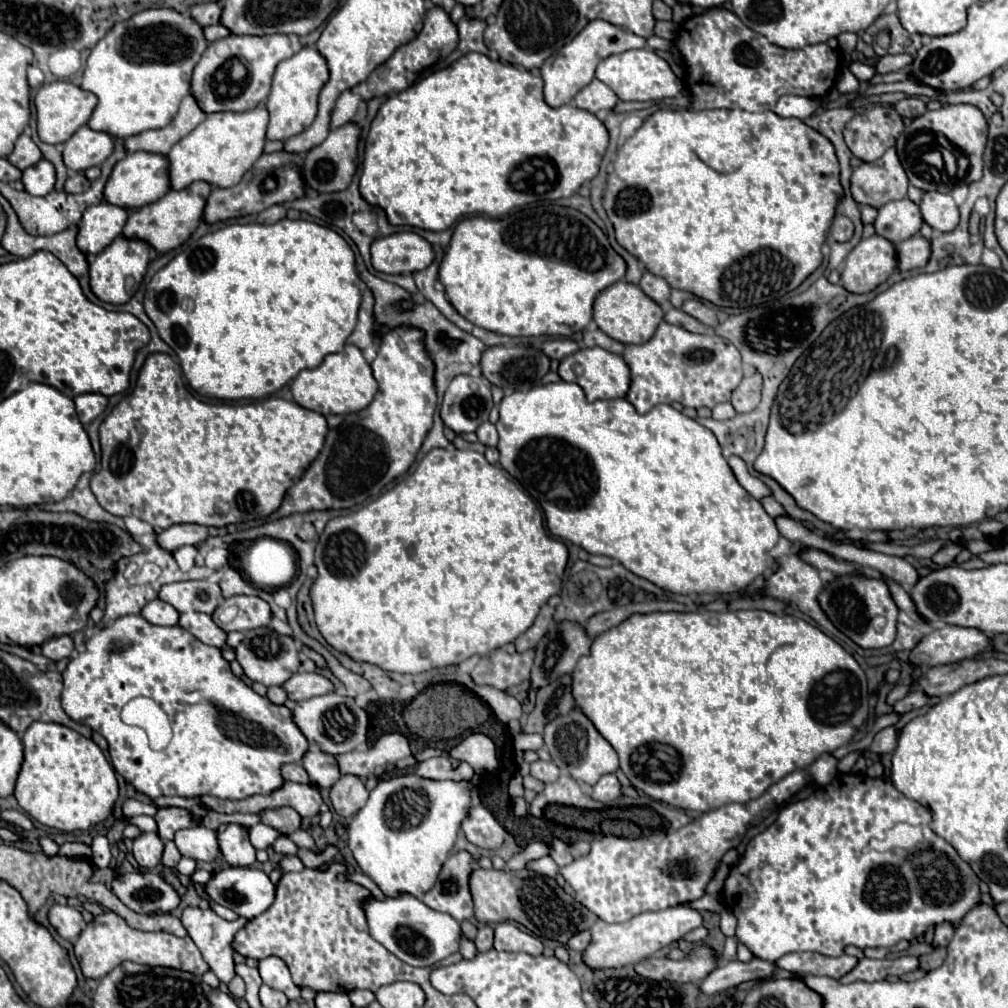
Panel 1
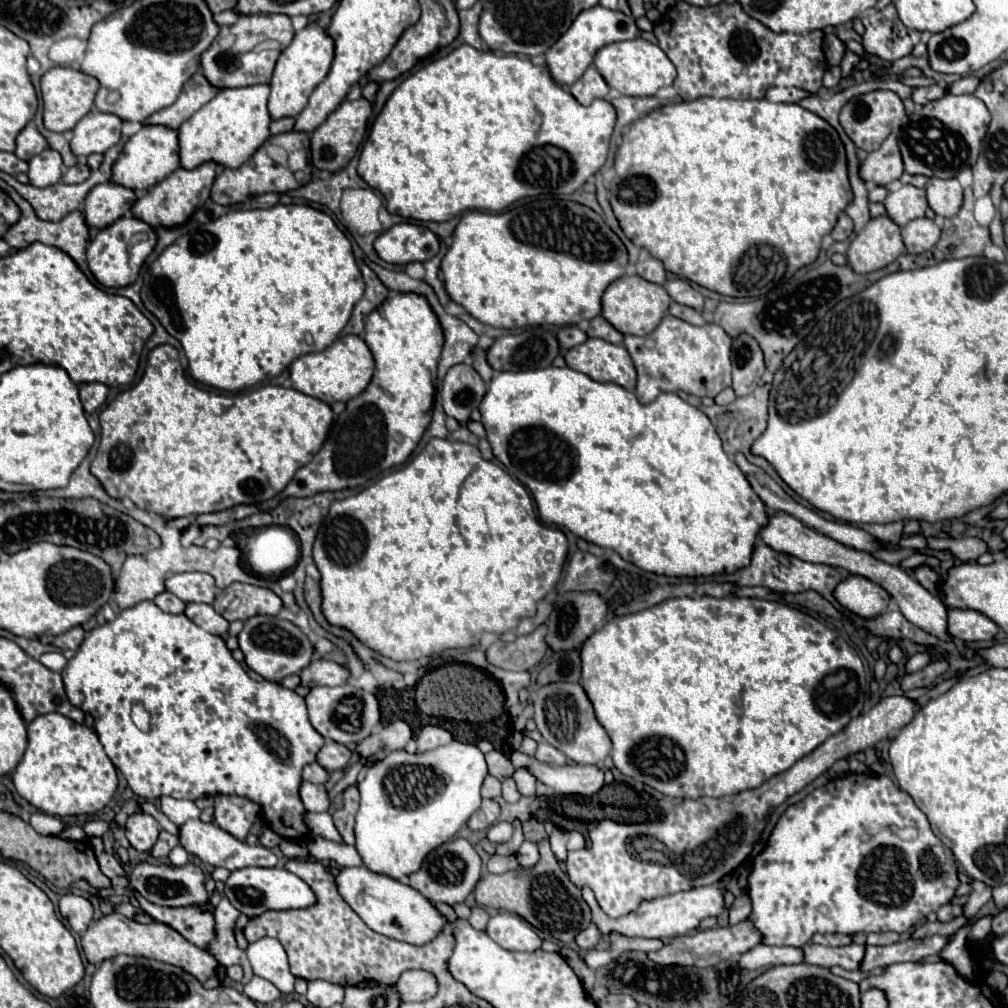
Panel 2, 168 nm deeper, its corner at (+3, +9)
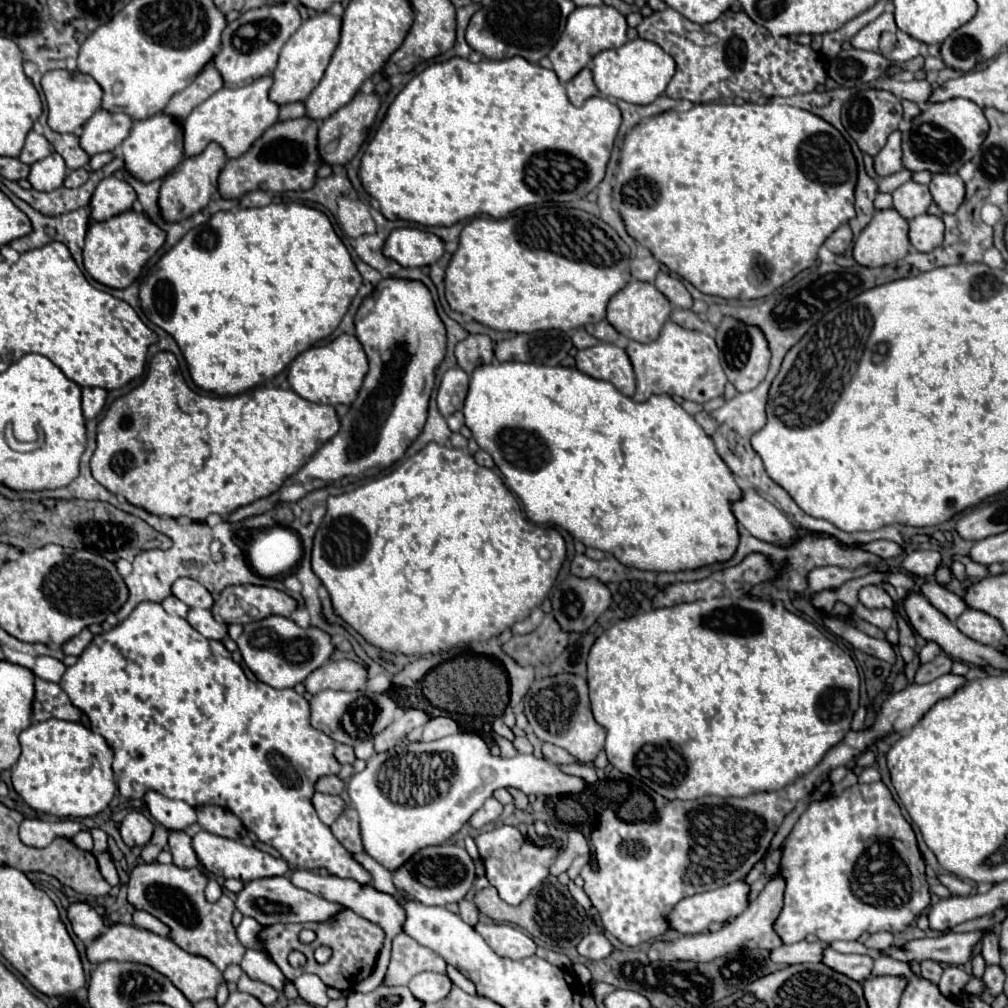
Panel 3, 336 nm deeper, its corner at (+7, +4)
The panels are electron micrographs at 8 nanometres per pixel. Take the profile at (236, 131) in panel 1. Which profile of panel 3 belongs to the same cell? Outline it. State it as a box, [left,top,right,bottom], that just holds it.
[183,75,279,157]

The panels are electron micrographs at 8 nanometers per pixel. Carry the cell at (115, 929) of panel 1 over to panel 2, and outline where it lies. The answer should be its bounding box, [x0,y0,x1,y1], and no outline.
[81,912,217,982]

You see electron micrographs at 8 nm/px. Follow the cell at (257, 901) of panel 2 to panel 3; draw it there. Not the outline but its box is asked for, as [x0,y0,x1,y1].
[235,877,345,925]

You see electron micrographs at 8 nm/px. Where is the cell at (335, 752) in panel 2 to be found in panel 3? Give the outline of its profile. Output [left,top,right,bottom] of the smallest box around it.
[335,745,355,765]

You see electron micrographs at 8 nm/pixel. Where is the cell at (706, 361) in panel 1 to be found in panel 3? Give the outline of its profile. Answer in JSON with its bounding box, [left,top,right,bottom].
[625,321,727,403]

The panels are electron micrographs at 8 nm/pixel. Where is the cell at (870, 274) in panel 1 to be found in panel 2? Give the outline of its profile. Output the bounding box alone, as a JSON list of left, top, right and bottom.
[847,216,905,274]

